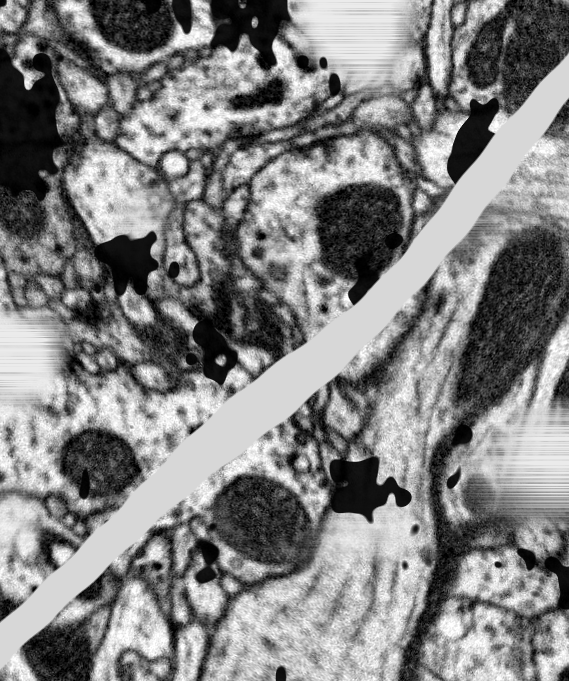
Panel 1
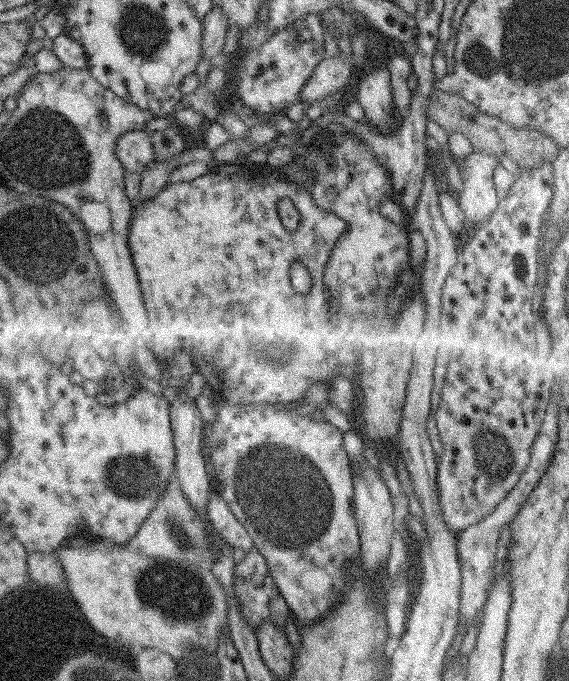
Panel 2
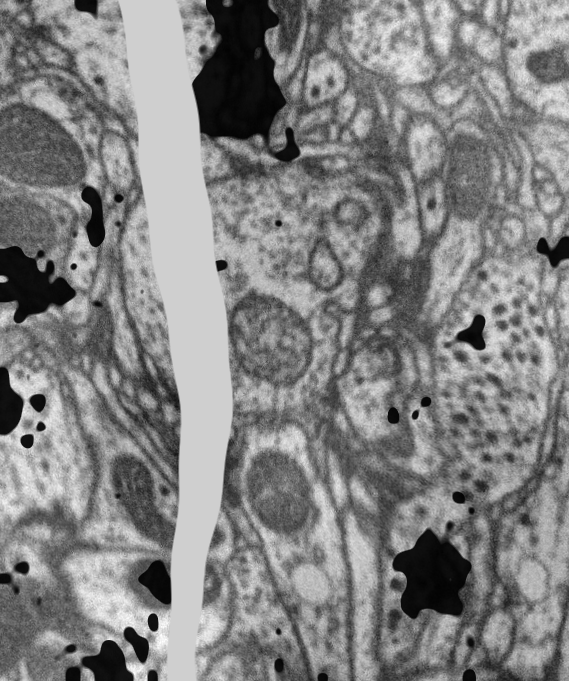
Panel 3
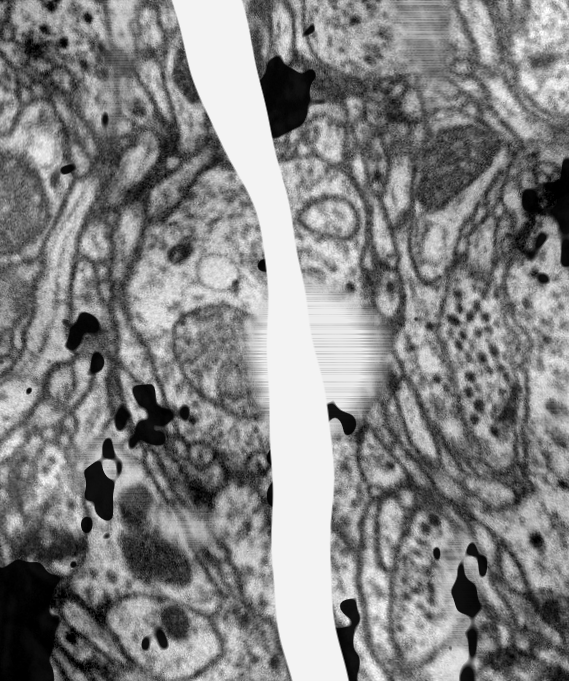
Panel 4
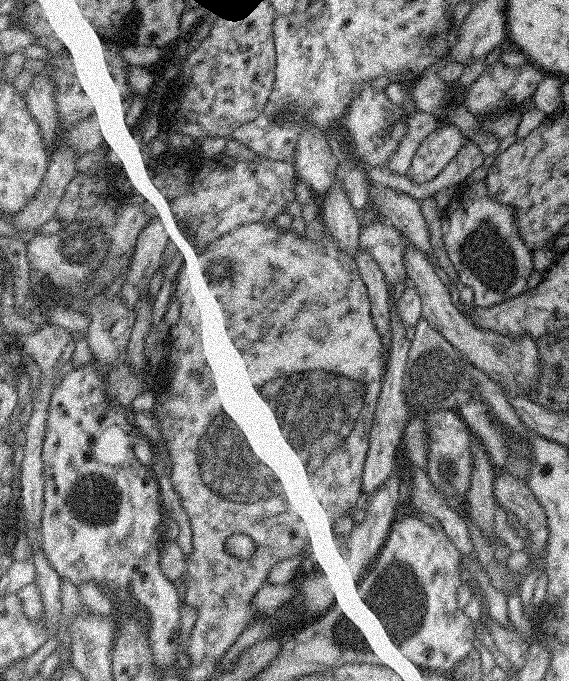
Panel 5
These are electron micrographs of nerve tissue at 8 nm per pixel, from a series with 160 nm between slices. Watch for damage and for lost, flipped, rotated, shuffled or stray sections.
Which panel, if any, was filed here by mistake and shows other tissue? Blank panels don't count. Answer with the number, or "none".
none

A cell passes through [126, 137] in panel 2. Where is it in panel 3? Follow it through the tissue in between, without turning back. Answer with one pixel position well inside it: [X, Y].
[118, 172]

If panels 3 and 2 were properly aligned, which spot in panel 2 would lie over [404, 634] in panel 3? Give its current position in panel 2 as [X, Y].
[408, 624]

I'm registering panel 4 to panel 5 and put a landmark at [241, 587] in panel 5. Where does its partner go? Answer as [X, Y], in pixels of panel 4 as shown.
[266, 519]

